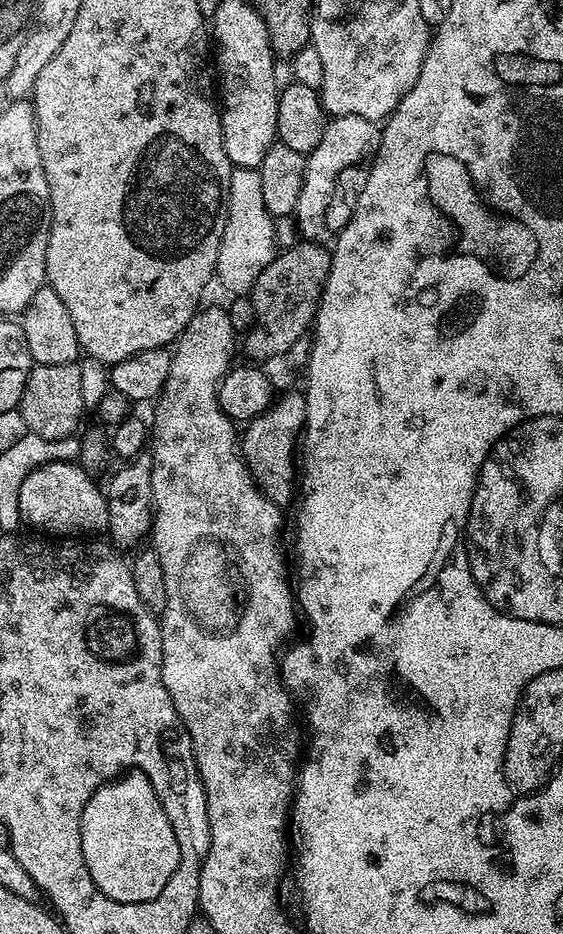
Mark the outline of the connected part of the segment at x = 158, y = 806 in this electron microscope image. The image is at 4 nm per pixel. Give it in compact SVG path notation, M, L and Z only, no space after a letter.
M121 772L115 780L103 784L82 810L80 837L82 858L86 862L86 870L90 870L94 886L114 902L141 904L159 900L163 897L164 887L174 870L178 870L180 847L178 838L174 838L174 826L170 826L170 818L166 814L164 803L160 801L160 795L156 793L153 777L147 776L145 772Z

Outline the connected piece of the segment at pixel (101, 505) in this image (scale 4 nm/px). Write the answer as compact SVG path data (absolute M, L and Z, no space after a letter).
M73 461L48 462L33 470L20 488L21 523L40 531L37 533L56 534L58 538L76 538L78 534L88 536L96 530L103 531L109 518L107 495L85 472L88 473Z

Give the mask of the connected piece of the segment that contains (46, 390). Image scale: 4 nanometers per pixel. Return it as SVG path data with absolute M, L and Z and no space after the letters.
M33 364L26 378L24 393L20 399L20 414L25 419L29 433L46 439L64 439L76 436L76 427L80 419L86 415L82 398L82 374L80 364L63 364L62 366L46 366Z

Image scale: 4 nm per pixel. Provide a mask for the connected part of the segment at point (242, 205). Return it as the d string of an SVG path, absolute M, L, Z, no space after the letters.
M233 168L228 187L228 217L220 253L216 263L215 279L236 298L251 293L254 282L262 270L278 254L278 241L274 218L262 202L262 178L255 168Z

